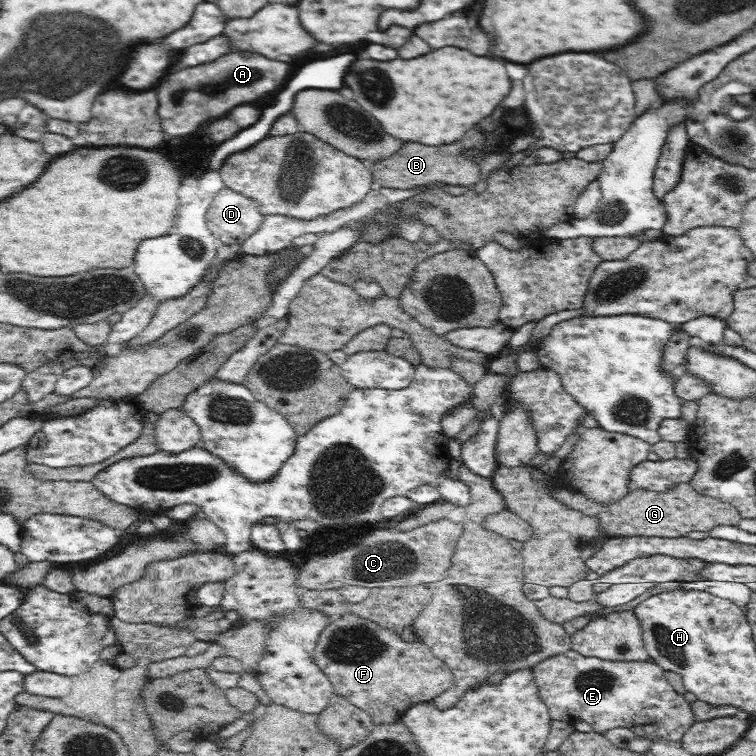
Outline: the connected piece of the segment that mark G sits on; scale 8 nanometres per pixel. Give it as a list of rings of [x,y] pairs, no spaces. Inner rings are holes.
[[[678,482],[670,490],[632,490],[626,496],[611,503],[594,502],[588,497],[565,488],[557,488],[551,495],[560,503],[596,517],[600,521],[603,534],[609,537],[658,536],[664,538],[684,537],[692,530],[706,532],[716,525],[739,526],[739,510],[730,503],[717,498],[709,498],[696,492],[688,482]]]

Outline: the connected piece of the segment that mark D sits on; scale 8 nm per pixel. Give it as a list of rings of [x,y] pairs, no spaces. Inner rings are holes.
[[[226,186],[216,193],[206,214],[208,227],[214,228],[219,244],[241,244],[263,218],[251,199]]]

